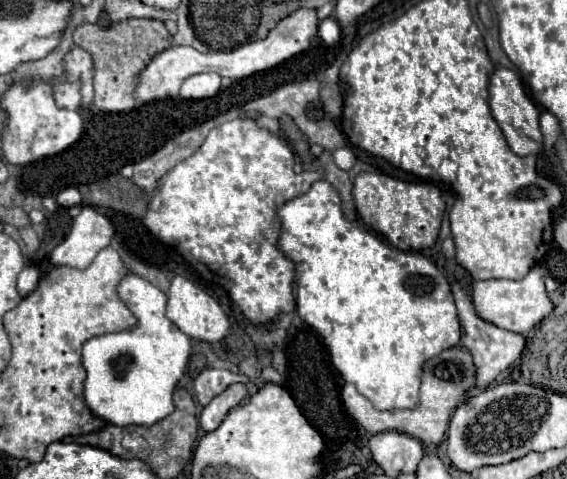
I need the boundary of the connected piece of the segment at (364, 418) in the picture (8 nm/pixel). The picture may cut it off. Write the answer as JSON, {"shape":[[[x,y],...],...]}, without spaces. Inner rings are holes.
{"shape":[[[451,348],[435,356],[423,366],[423,384],[419,392],[419,410],[393,410],[393,412],[381,412],[377,410],[365,396],[361,396],[351,384],[343,386],[343,404],[347,406],[349,414],[371,434],[379,434],[385,430],[397,430],[403,434],[409,434],[423,444],[439,444],[443,440],[445,430],[449,428],[449,418],[453,410],[467,398],[469,390],[473,390],[473,382],[477,378],[477,368],[473,366],[473,358],[469,358],[467,350]]]}

